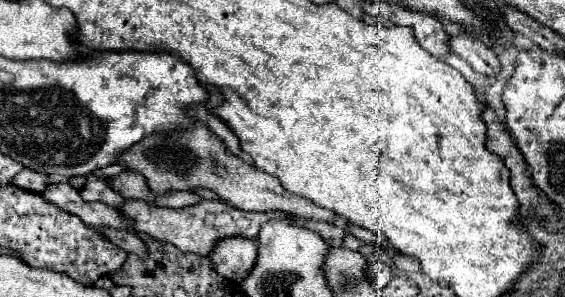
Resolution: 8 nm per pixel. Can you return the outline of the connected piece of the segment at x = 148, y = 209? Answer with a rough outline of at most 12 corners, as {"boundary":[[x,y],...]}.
{"boundary":[[220,200],[188,208],[116,206],[134,232],[182,252],[210,254],[228,236],[256,238],[286,214],[246,212]]}

